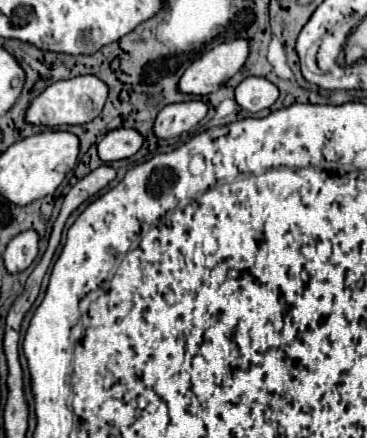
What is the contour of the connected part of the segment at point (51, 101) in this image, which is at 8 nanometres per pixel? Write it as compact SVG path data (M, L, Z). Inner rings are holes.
M92 74L76 76L72 80L60 80L60 82L50 84L40 96L34 98L24 118L28 124L48 126L48 128L56 128L64 124L86 124L102 112L106 96L108 96L108 86Z

